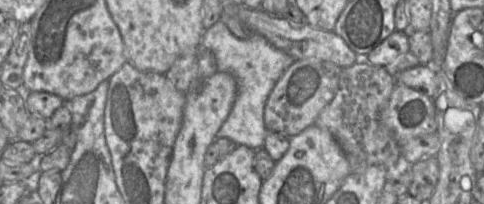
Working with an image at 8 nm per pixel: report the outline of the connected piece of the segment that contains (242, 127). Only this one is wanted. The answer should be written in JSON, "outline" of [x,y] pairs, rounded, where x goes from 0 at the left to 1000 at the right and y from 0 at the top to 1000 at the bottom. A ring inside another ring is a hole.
{"outline":[[[457,93],[421,152],[415,230],[442,265],[450,348],[475,358],[490,402],[486,500],[446,672],[471,676],[490,711],[506,711],[523,735],[543,725],[554,652],[545,603],[552,485],[572,397],[610,289],[566,230],[533,162],[525,162],[517,191],[488,181]]]}

